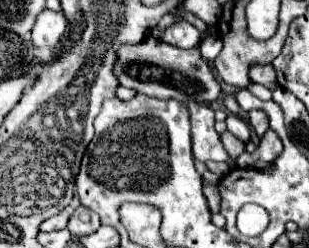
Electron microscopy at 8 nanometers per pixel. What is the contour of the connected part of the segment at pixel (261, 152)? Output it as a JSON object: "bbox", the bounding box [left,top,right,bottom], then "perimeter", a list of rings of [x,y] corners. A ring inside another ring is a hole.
{"bbox":[237,129,283,167],"perimeter":[[[267,129],[267,133],[261,137],[259,147],[249,155],[249,157],[239,157],[237,159],[237,167],[251,167],[251,163],[255,159],[263,159],[263,161],[275,161],[281,155],[283,143],[277,137],[277,133],[273,129]]]}

